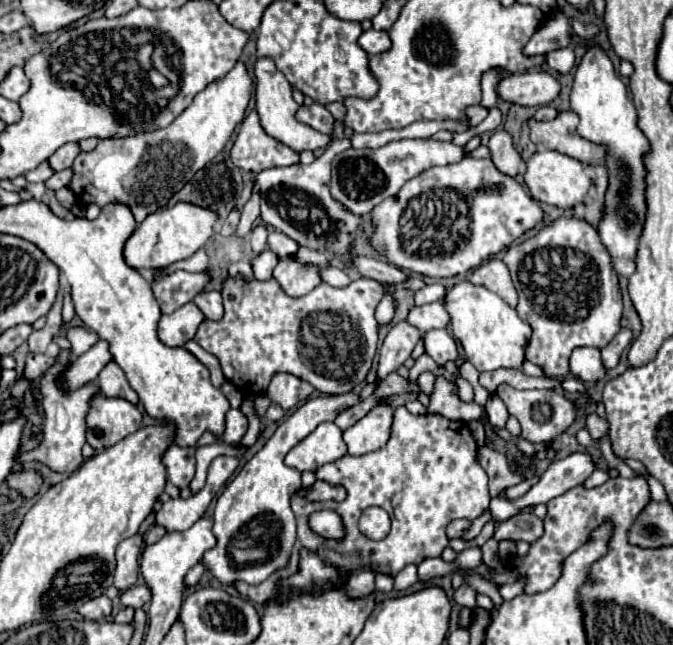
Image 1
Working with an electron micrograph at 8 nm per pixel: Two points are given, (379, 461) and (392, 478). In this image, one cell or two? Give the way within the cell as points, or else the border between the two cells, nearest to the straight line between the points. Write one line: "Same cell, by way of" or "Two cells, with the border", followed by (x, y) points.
Same cell, by way of (389, 468)

